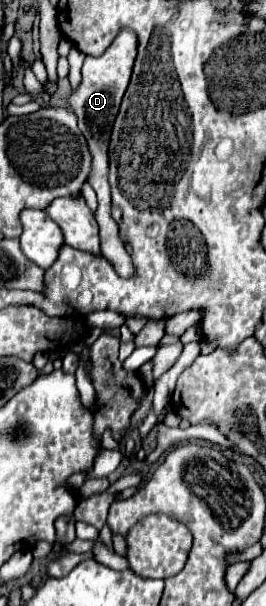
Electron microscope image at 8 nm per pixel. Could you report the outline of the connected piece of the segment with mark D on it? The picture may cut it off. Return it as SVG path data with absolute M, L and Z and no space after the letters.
M122 30L102 56L86 56L84 66L82 66L82 82L68 96L68 104L72 106L74 114L78 116L78 128L84 134L90 154L92 154L92 168L90 168L88 182L98 194L96 220L98 220L100 234L102 234L102 252L106 252L106 258L116 266L116 270L122 276L130 276L134 272L134 266L132 266L132 260L118 238L118 226L112 218L110 184L108 184L108 142L110 142L112 124L118 114L122 96L124 96L128 82L130 82L130 74L132 74L132 66L134 66L134 58L136 58L136 44L138 44L136 34L132 30Z

